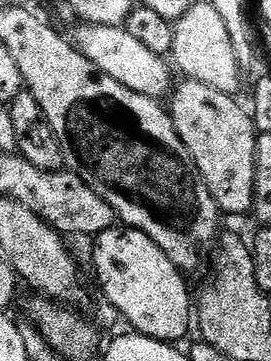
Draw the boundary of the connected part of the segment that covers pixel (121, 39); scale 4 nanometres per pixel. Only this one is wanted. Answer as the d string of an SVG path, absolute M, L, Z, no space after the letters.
M77 25L77 30L70 34L70 41L76 50L90 60L110 80L118 80L130 92L138 92L142 96L150 96L157 100L163 99L173 89L173 71L165 59L159 58L154 52L148 51L123 26L89 26Z

